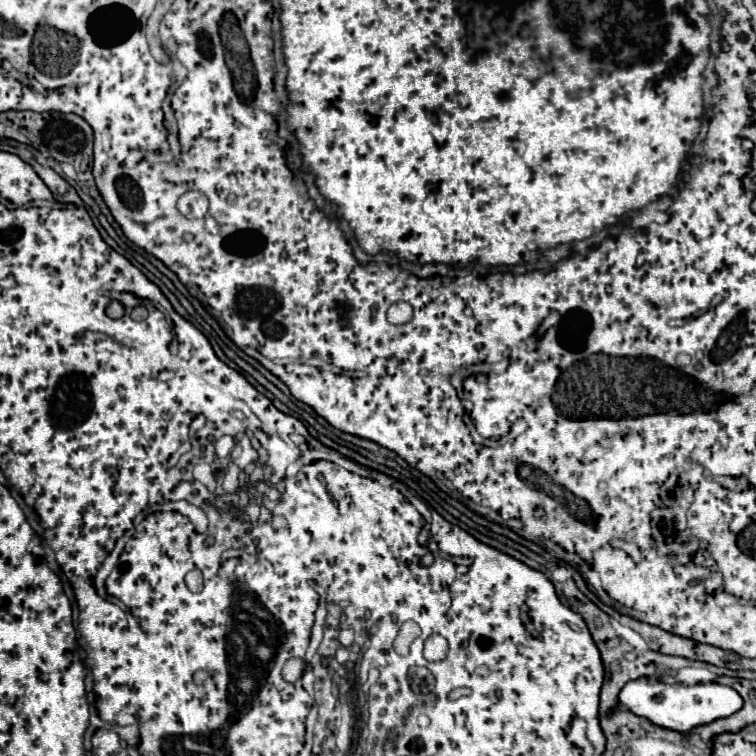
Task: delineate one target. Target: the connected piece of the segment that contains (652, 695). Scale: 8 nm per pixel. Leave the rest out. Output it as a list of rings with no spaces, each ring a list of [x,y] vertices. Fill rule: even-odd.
[[[640,677],[634,681],[628,681],[624,689],[620,691],[620,703],[628,707],[634,715],[644,717],[652,723],[676,733],[690,733],[698,725],[708,725],[716,719],[730,717],[738,713],[744,705],[742,697],[736,689],[720,683],[696,683],[696,685],[666,685],[662,679],[652,677]],[[656,687],[656,689],[654,689]]]

